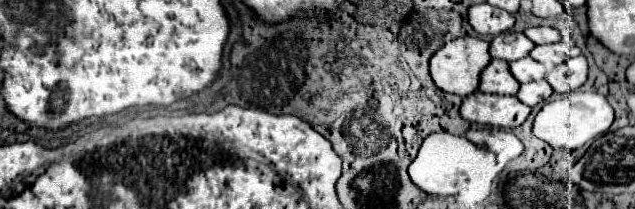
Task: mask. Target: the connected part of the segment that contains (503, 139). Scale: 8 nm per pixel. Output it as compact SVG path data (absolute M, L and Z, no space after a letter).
M471 129L465 133L465 137L475 143L477 147L489 149L497 155L499 167L505 167L511 159L517 159L523 153L521 141L513 133L501 133L501 131L489 131L489 129Z

